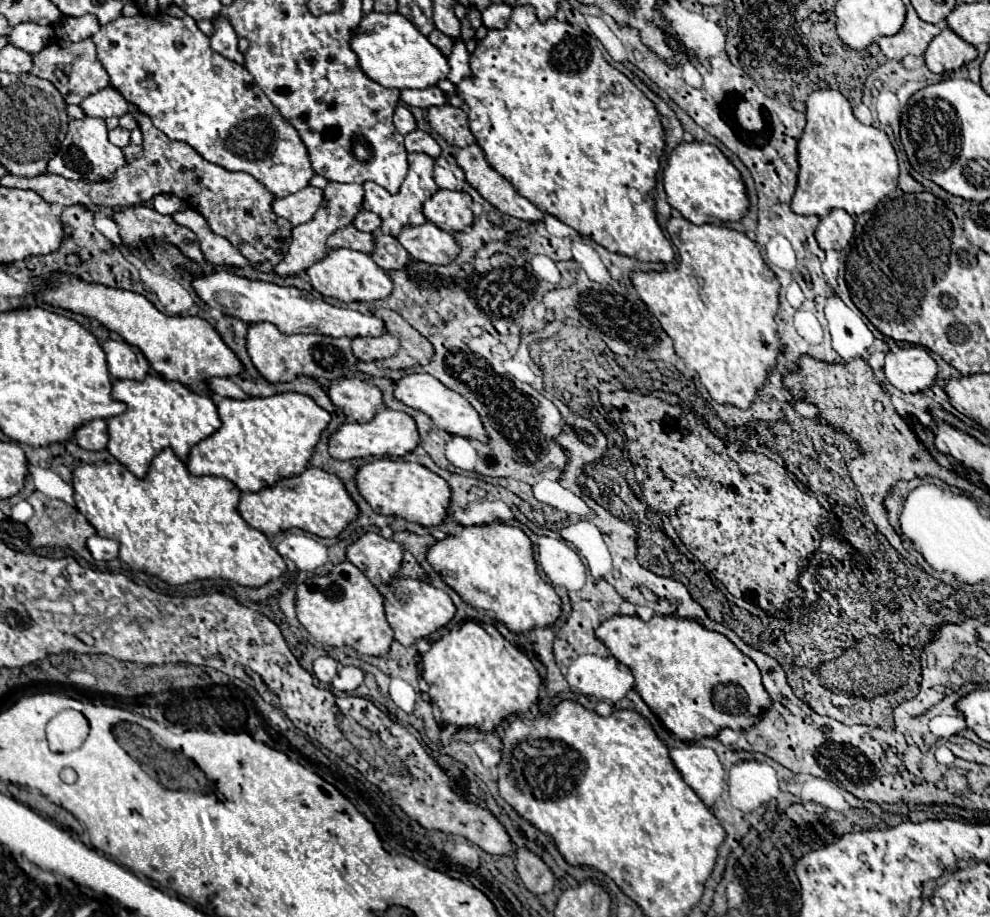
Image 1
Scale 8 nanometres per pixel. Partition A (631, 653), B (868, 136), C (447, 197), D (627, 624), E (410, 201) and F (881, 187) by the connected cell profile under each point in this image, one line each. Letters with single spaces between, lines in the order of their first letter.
A D
B F
C
E

